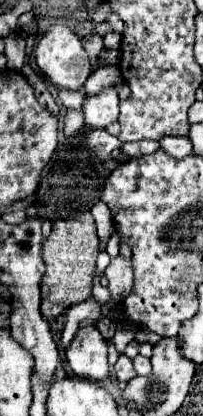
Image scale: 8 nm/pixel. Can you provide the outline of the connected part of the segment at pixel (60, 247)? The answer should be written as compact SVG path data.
M83 213L75 219L53 223L51 235L43 243L43 261L47 271L41 281L41 315L47 321L55 321L71 305L91 297L91 283L97 261L97 229L91 213Z

